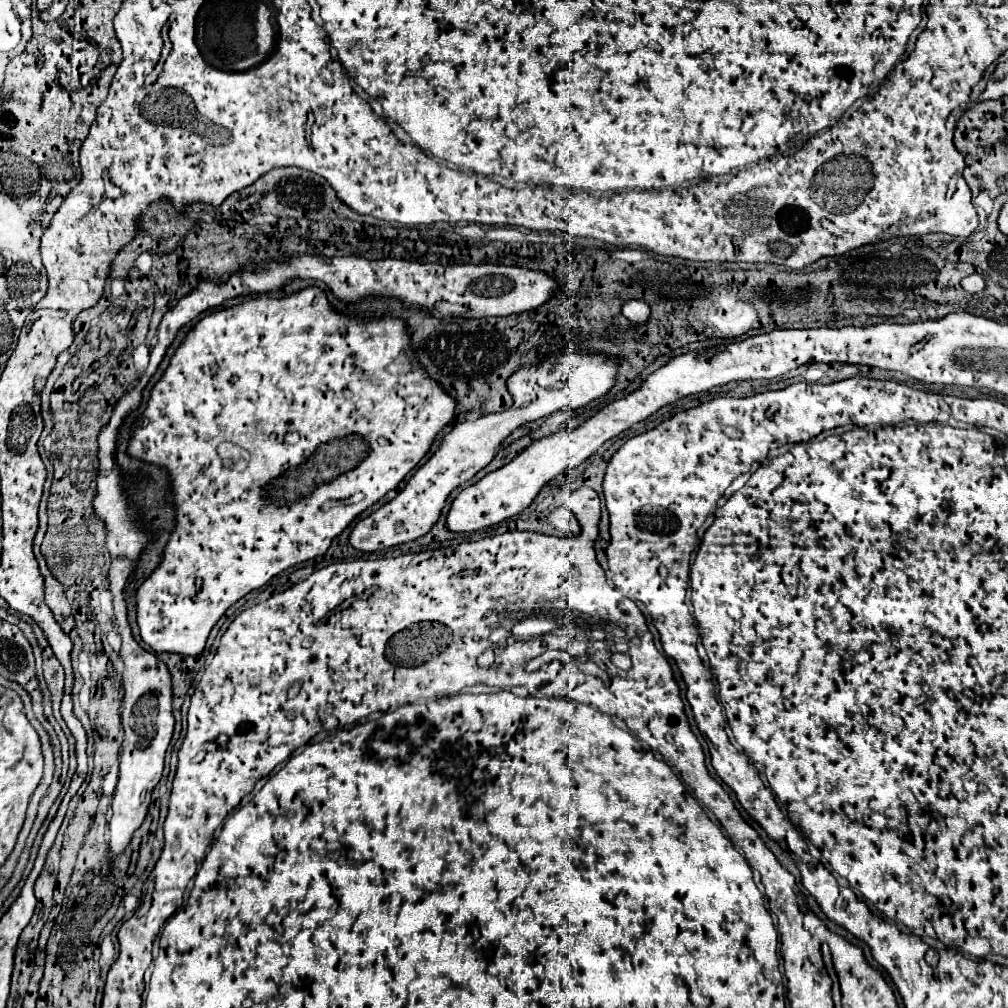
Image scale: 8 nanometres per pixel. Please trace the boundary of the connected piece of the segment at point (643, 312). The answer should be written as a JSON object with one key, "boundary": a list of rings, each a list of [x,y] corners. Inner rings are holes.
{"boundary":[[[628,300],[624,304],[624,316],[634,324],[634,326],[642,326],[648,322],[650,316],[650,306],[642,300]]]}

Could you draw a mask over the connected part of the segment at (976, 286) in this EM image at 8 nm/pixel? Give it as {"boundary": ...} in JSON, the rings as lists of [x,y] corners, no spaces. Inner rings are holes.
{"boundary":[[[980,274],[966,276],[966,278],[962,280],[962,288],[964,288],[966,292],[972,292],[972,294],[976,294],[976,292],[984,290],[984,280],[982,280],[982,276],[980,276]]]}

